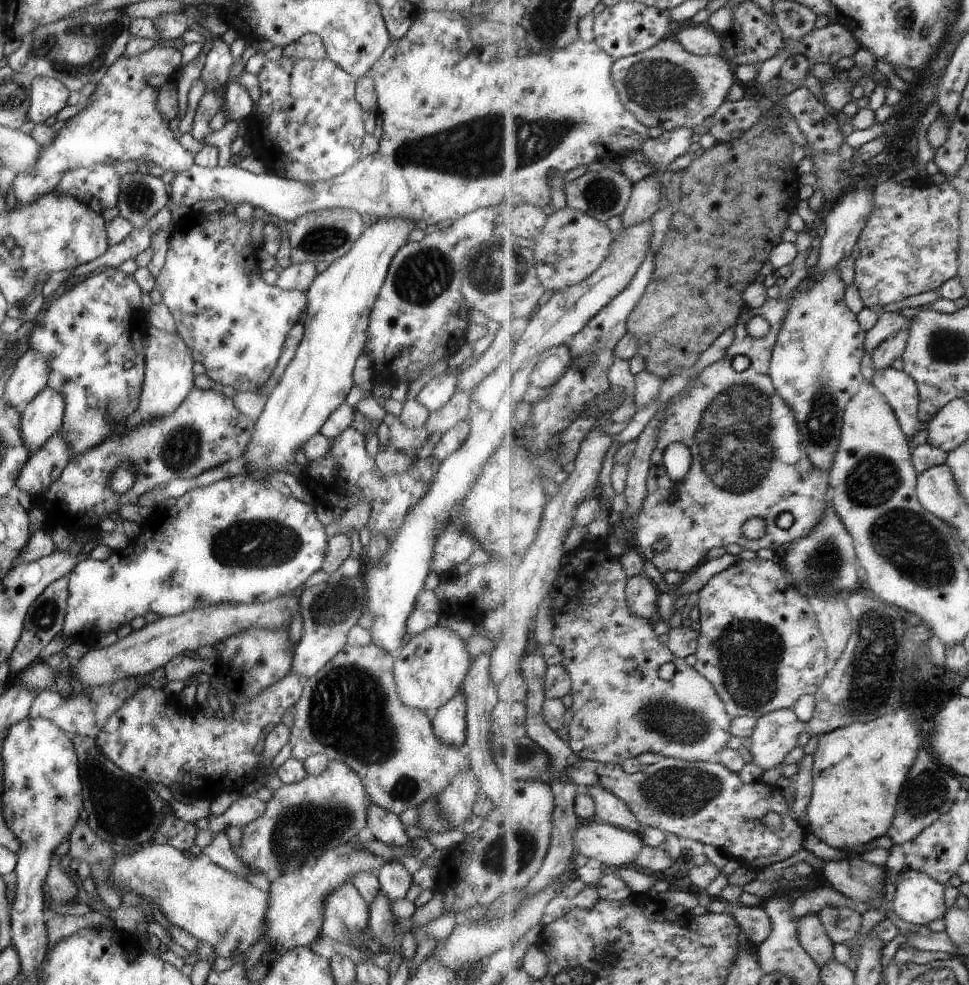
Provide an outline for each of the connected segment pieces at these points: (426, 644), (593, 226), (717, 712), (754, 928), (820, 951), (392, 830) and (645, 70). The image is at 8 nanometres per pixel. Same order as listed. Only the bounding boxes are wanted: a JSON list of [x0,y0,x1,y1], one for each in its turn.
[[392,626,470,712],[531,205,615,293],[541,541,734,764],[731,904,772,949],[797,913,833,968],[366,803,409,850],[614,39,737,132]]

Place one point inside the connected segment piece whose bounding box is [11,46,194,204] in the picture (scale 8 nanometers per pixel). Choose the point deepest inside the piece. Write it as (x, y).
(120, 122)

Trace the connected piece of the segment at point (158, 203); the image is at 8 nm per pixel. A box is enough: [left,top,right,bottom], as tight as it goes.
[117,171,168,228]

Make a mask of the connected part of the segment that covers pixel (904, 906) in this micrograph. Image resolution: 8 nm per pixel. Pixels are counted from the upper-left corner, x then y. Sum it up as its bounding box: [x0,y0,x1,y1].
[893,867,947,927]

